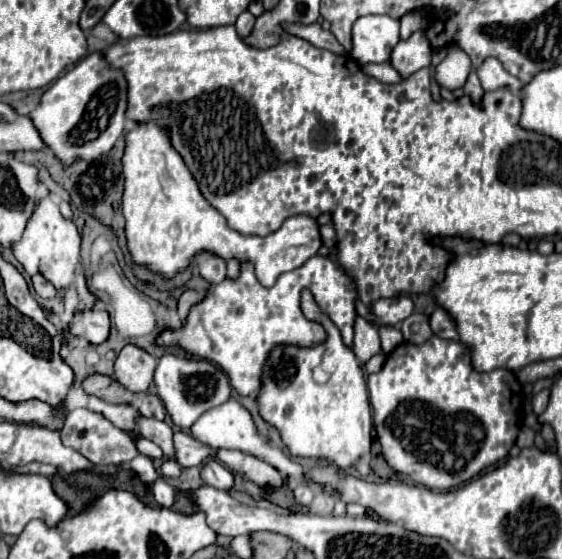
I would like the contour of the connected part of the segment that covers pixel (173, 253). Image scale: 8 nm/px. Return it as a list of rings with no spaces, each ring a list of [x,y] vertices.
[[[153,121],[149,123],[139,123],[139,127],[131,129],[127,135],[127,147],[123,155],[123,175],[125,175],[125,193],[123,193],[123,215],[125,215],[125,233],[129,241],[129,251],[133,255],[133,263],[137,265],[147,265],[153,271],[159,271],[165,277],[173,277],[177,271],[185,269],[189,265],[189,259],[201,251],[207,249],[223,259],[237,257],[239,261],[253,261],[255,273],[261,285],[271,287],[281,273],[293,271],[301,267],[309,257],[313,257],[319,247],[321,247],[321,233],[319,225],[313,217],[309,215],[295,215],[289,217],[283,227],[267,237],[257,237],[257,235],[241,235],[227,227],[225,217],[213,209],[205,197],[201,195],[195,179],[191,177],[191,171],[187,169],[185,161],[181,155],[171,147],[169,137],[163,129],[159,129]]]

